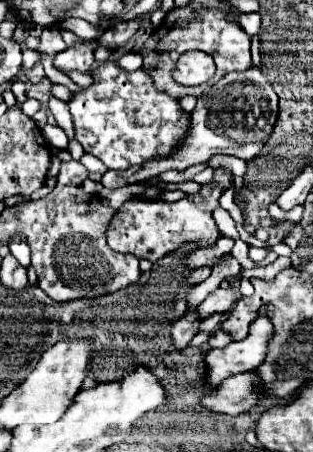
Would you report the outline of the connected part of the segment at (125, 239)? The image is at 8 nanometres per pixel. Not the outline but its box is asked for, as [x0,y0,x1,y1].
[106,168,232,262]

